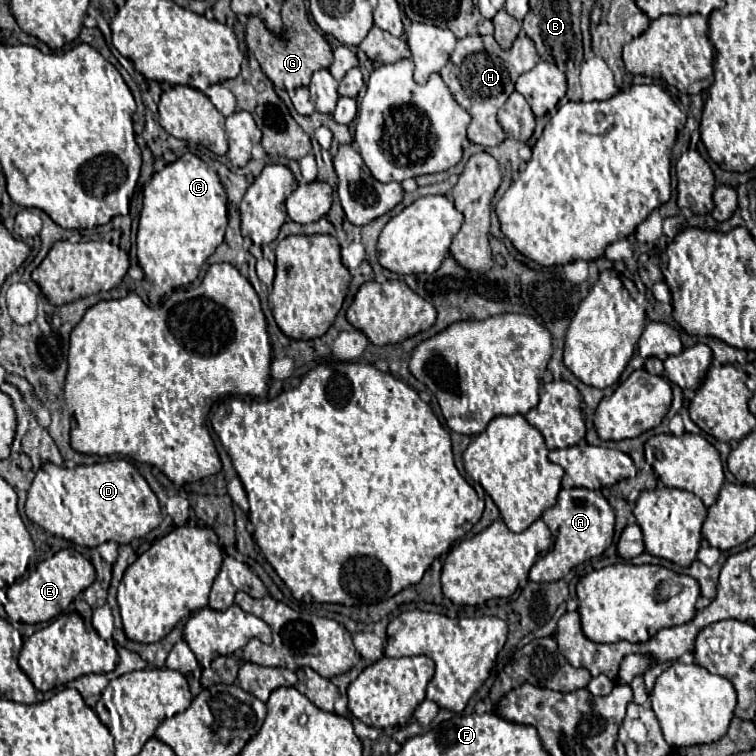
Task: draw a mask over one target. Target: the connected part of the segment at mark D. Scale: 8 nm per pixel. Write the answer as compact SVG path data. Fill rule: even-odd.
M125 459L79 465L73 469L45 463L27 493L27 517L51 535L75 545L97 547L105 541L131 543L161 523L161 507L143 475Z

